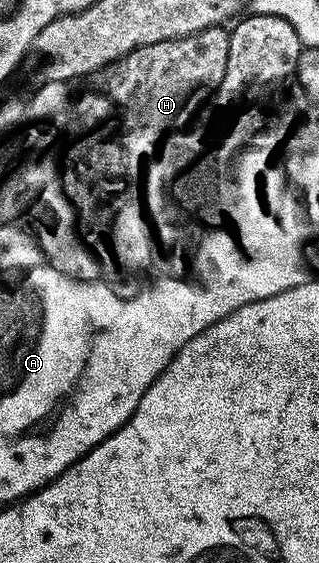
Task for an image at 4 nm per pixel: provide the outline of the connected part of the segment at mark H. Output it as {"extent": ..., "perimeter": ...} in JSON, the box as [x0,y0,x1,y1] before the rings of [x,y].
{"extent":[98,26,230,176],"perimeter":[[[211,26],[205,30],[194,32],[188,36],[181,38],[174,38],[162,40],[156,44],[146,44],[142,48],[134,48],[134,52],[130,52],[126,56],[122,56],[117,62],[111,62],[110,65],[105,66],[103,70],[99,71],[98,79],[100,78],[99,89],[107,94],[112,99],[117,107],[125,106],[128,110],[133,110],[140,119],[139,125],[154,139],[154,158],[160,161],[162,169],[168,173],[168,176],[175,176],[181,174],[182,171],[188,169],[190,166],[197,165],[201,161],[200,153],[208,146],[208,125],[211,124],[212,106],[208,101],[211,100],[215,94],[221,93],[220,85],[226,76],[226,56],[230,56],[230,40],[228,39],[229,31],[224,26]]]}

